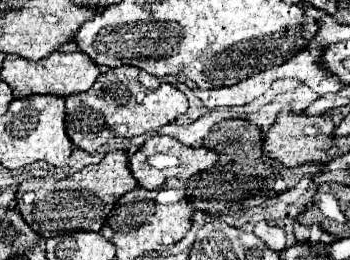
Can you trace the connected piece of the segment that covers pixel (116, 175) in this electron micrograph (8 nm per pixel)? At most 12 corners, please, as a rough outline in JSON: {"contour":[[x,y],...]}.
{"contour":[[125,151],[55,179],[31,177],[17,209],[43,237],[101,231],[137,179]]}

